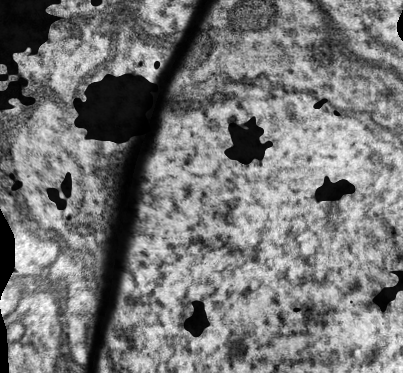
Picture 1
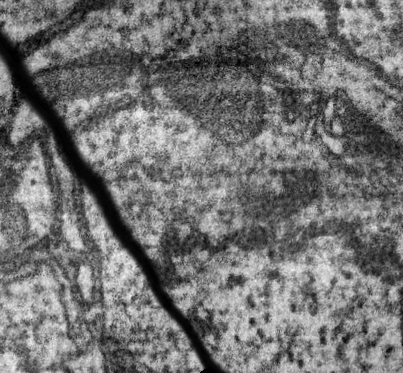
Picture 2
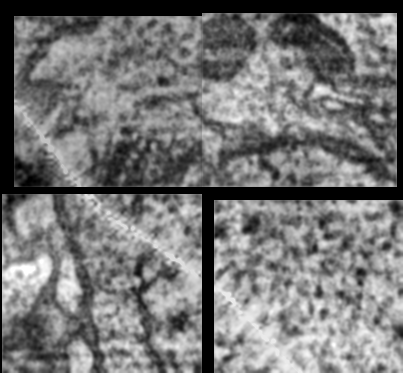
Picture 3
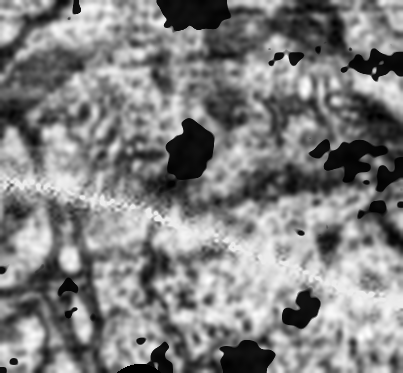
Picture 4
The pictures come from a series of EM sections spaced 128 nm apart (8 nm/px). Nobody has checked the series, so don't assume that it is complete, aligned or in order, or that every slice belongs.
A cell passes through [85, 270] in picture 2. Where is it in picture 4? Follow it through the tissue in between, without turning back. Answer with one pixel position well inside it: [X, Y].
[80, 316]

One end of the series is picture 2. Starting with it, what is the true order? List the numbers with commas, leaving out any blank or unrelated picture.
2, 4, 3, 1

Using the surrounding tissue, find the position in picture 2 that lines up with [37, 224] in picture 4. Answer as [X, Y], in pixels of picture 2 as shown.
[43, 209]

